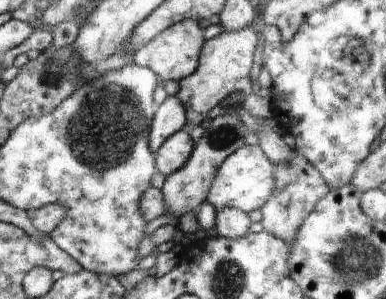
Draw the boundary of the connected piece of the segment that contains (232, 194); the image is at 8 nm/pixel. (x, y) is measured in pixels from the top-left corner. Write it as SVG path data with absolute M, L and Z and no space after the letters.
M258 144L251 147L247 145L239 147L218 168L206 202L211 203L216 211L223 207L236 208L247 214L254 209L261 210L275 189L273 165Z

